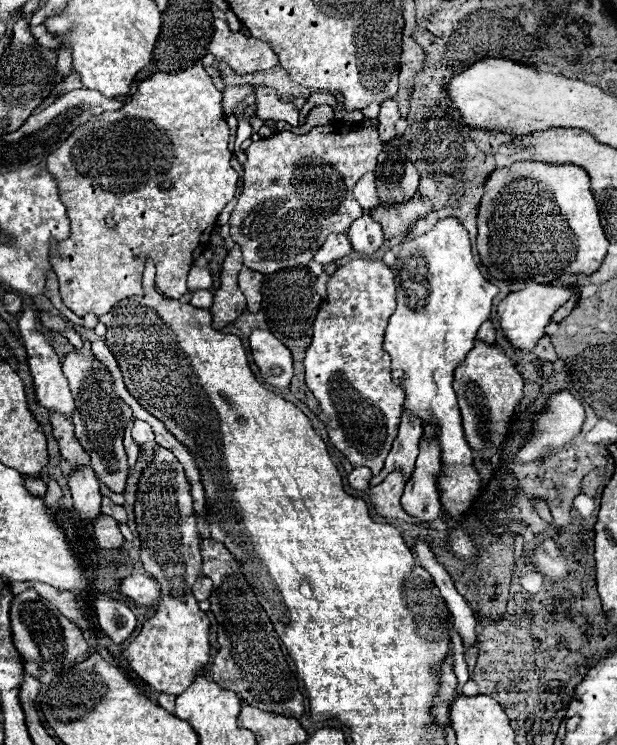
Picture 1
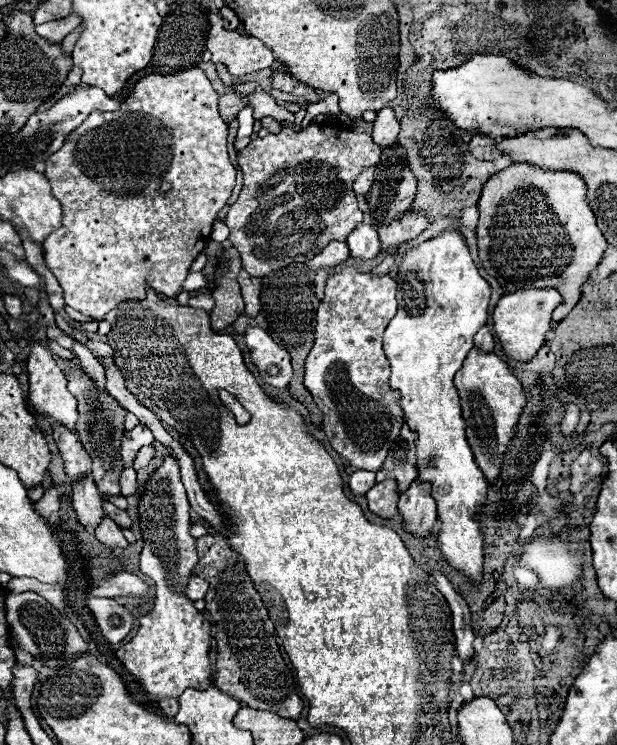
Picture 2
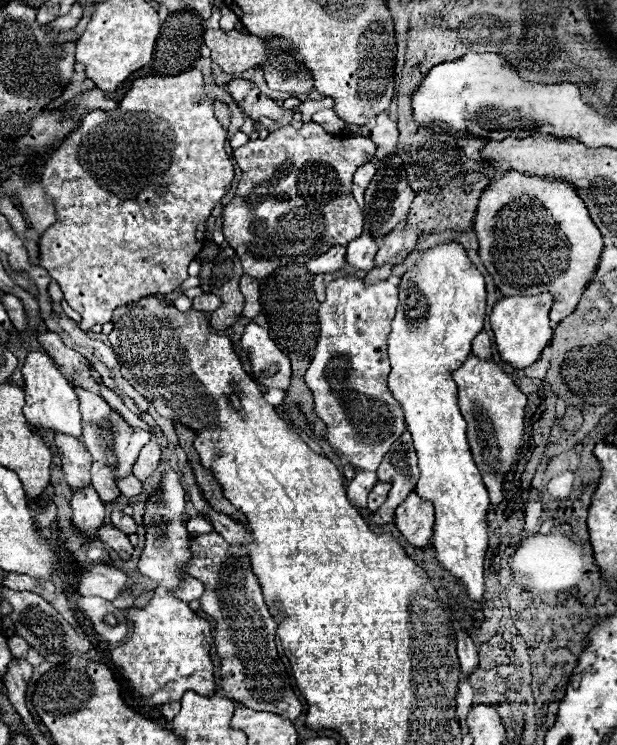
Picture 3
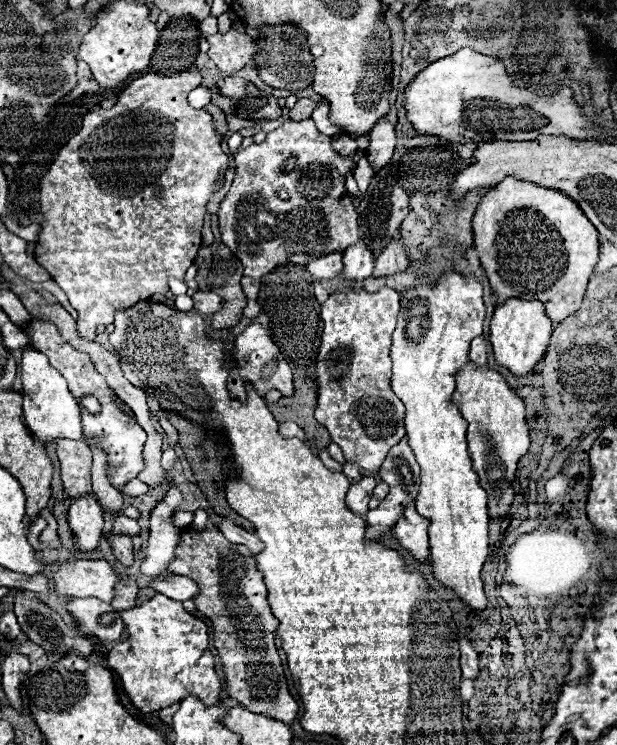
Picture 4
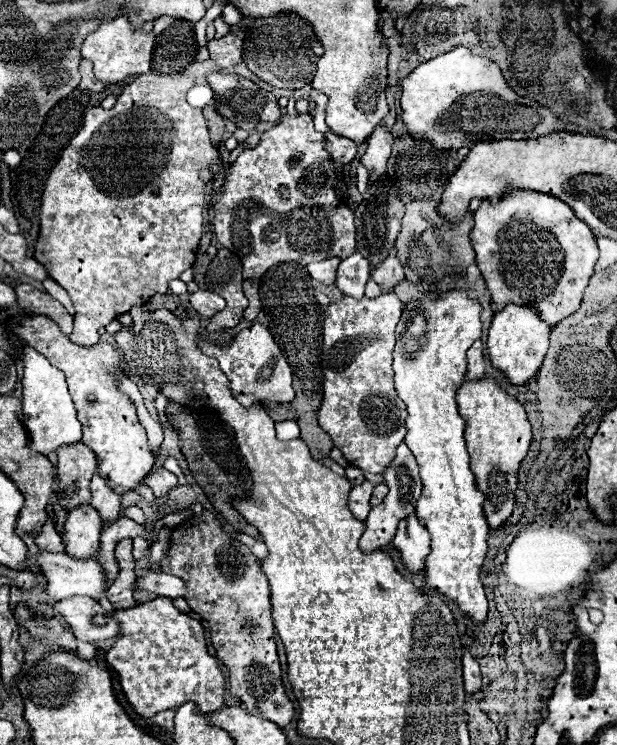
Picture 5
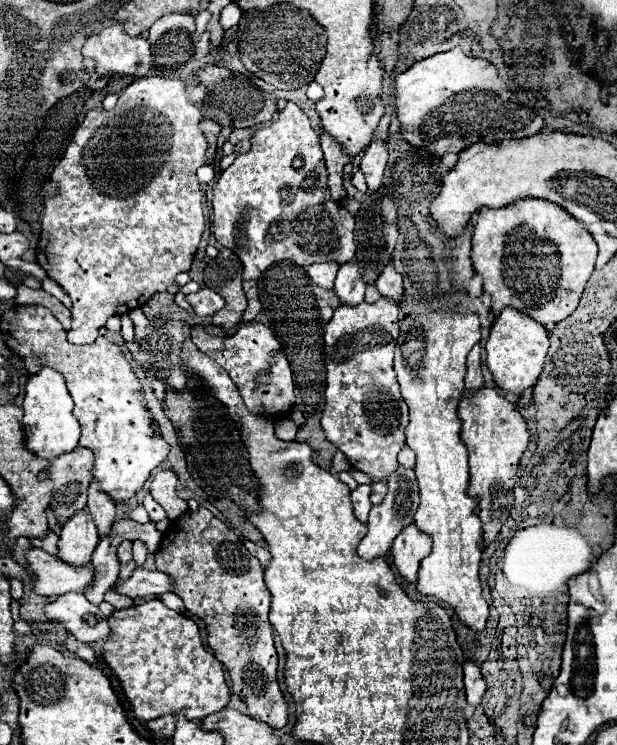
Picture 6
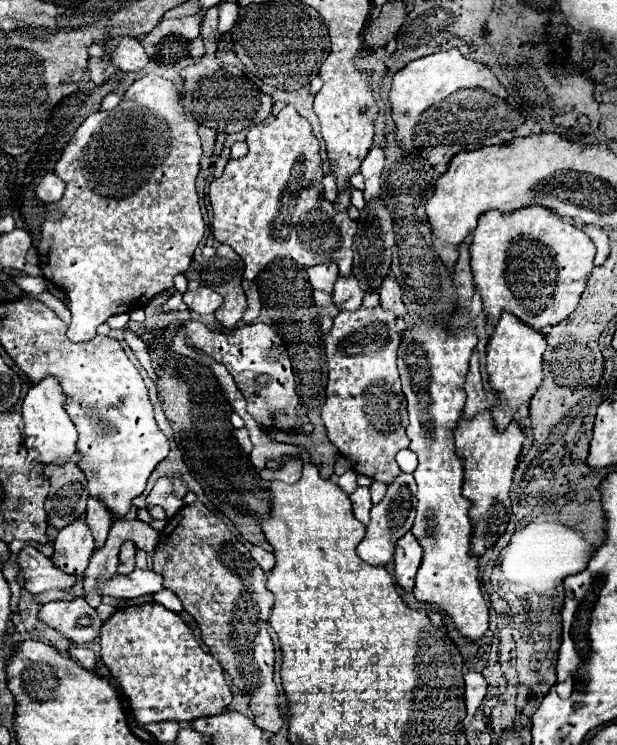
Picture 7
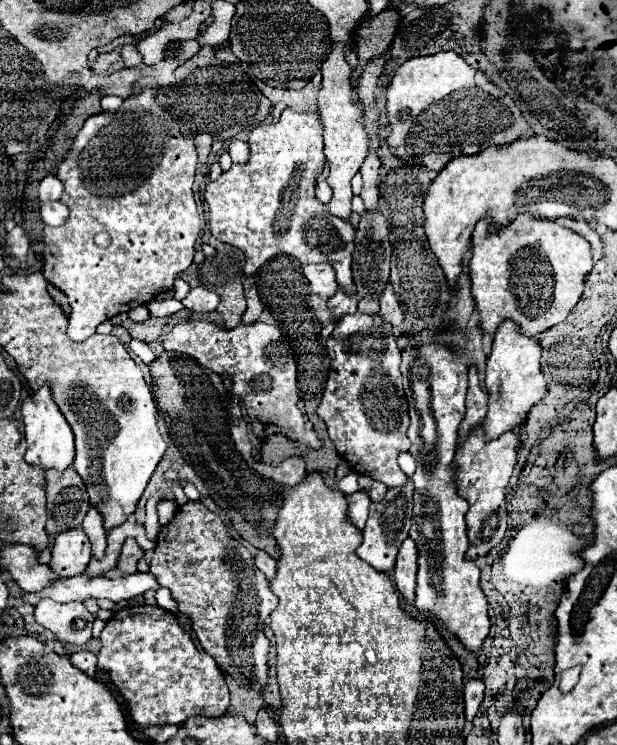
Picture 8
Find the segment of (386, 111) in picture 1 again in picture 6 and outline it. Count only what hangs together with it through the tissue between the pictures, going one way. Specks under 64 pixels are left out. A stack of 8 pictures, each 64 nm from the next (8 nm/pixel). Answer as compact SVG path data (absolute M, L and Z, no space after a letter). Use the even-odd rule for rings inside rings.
M374 138L372 144L366 148L362 162L360 162L360 170L364 172L366 184L368 184L368 194L372 194L372 192L376 192L376 188L380 188L386 160L388 160L386 142Z

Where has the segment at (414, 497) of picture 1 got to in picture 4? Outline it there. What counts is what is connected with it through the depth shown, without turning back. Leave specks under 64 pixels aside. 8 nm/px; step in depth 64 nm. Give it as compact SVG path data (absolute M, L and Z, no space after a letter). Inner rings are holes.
M410 504L400 520L394 526L396 540L402 548L410 552L410 556L418 562L426 562L430 550L428 550L428 520L418 516L414 504Z

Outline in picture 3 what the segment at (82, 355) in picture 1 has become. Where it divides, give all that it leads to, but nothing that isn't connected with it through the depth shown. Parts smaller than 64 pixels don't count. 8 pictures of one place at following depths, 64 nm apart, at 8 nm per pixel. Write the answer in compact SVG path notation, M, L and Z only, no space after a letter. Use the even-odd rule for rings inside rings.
M76 388L76 396L80 400L80 412L82 412L82 436L80 440L86 442L86 448L90 450L92 458L94 458L94 464L92 464L92 488L98 492L100 500L104 504L114 504L116 498L120 496L120 490L116 486L116 480L112 478L112 472L114 472L114 452L112 452L112 432L108 430L106 426L106 418L110 416L112 408L96 394L88 392L88 390L80 390Z

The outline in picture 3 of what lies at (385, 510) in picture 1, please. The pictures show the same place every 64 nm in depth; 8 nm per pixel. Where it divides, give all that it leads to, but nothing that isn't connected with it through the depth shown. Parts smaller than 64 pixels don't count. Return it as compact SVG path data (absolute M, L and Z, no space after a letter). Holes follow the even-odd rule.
M378 482L378 484L372 488L372 492L370 492L370 498L368 498L368 510L372 510L372 512L378 510L380 504L384 504L384 500L386 500L390 488L392 488L392 484L388 484L388 482Z

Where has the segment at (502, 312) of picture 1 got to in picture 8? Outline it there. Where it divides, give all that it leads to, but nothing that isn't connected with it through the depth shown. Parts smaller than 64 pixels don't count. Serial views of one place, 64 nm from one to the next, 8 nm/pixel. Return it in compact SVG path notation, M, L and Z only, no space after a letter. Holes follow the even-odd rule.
M512 320L502 322L496 330L492 354L486 364L484 386L488 390L488 414L486 420L482 422L482 428L488 440L494 440L504 432L510 432L516 426L520 426L526 420L532 406L542 402L548 394L548 384L540 372L538 340L522 336Z

